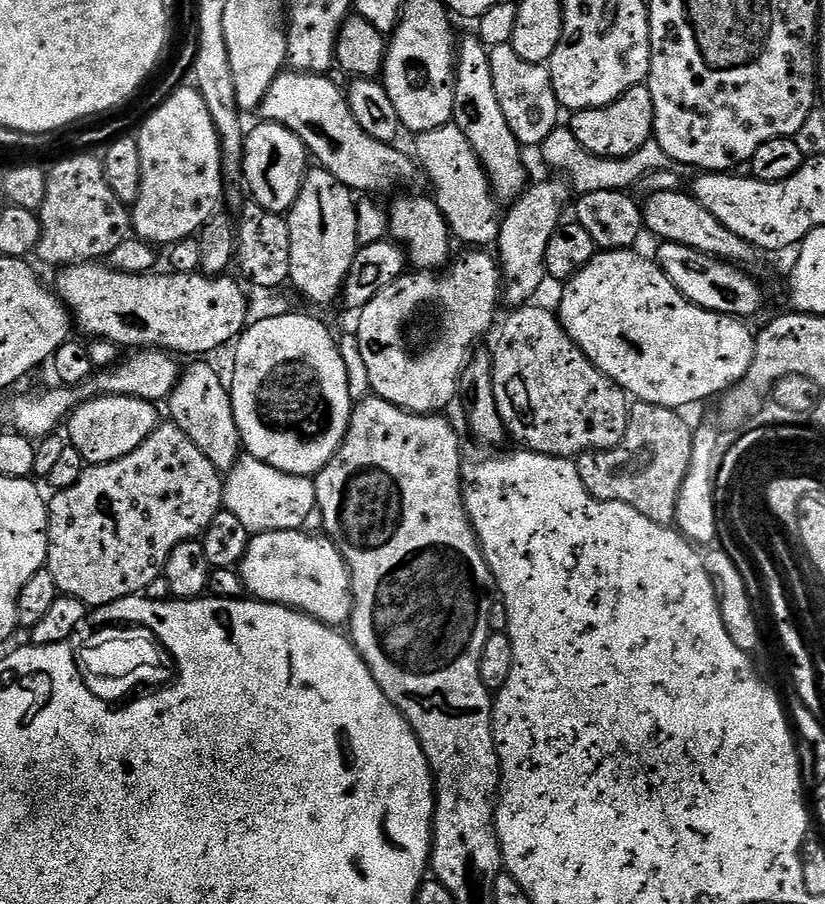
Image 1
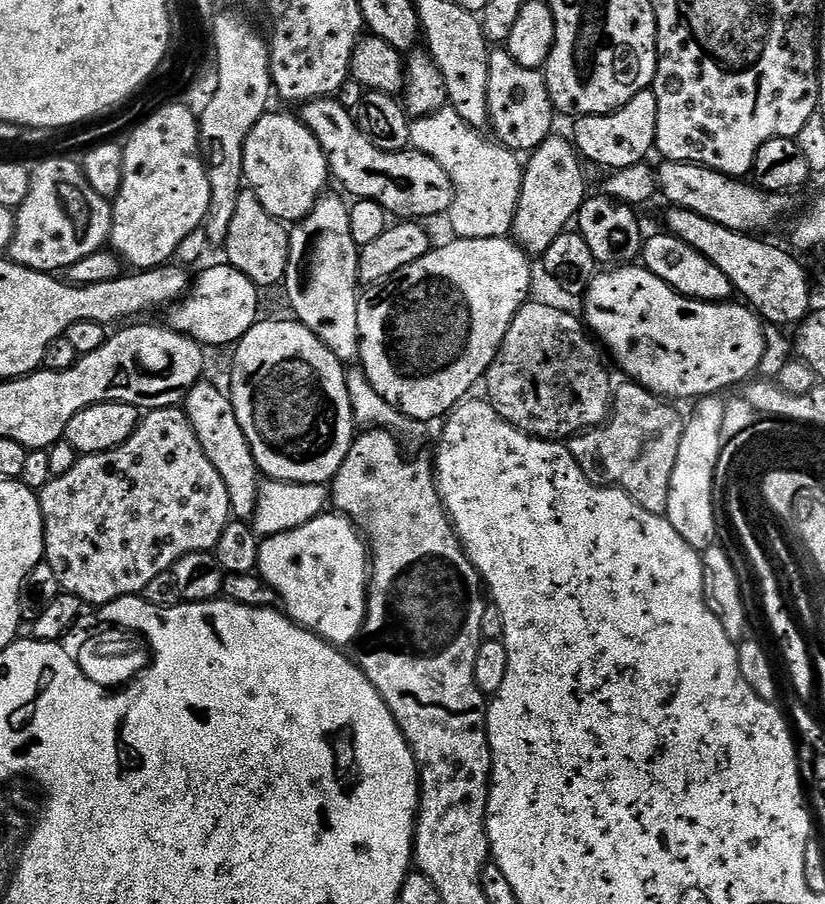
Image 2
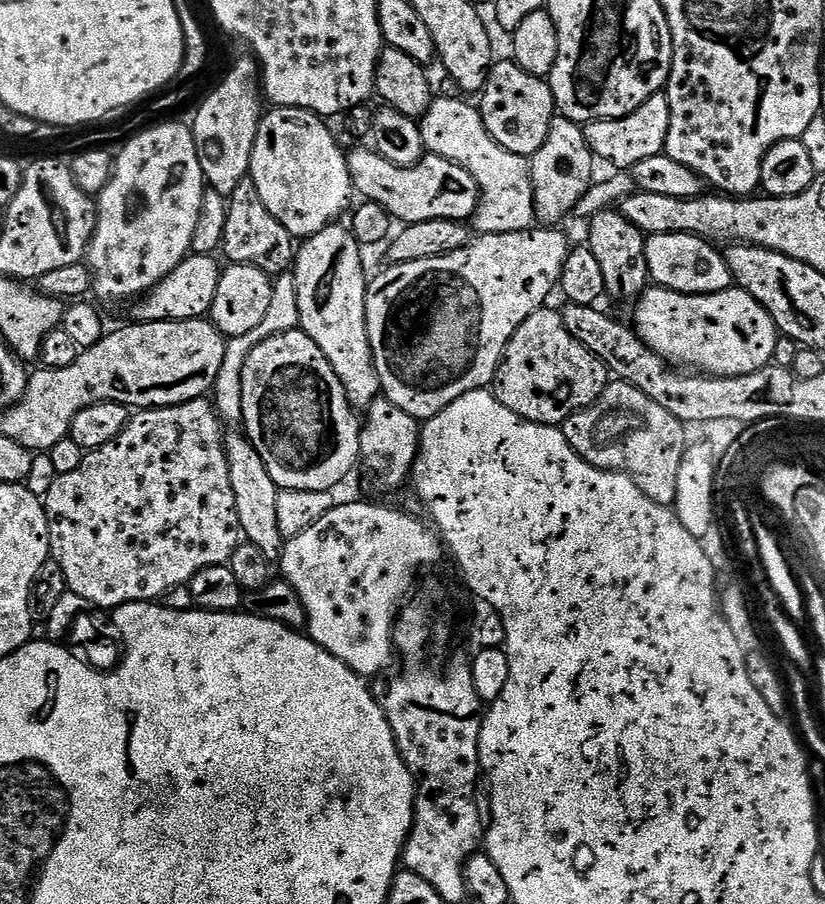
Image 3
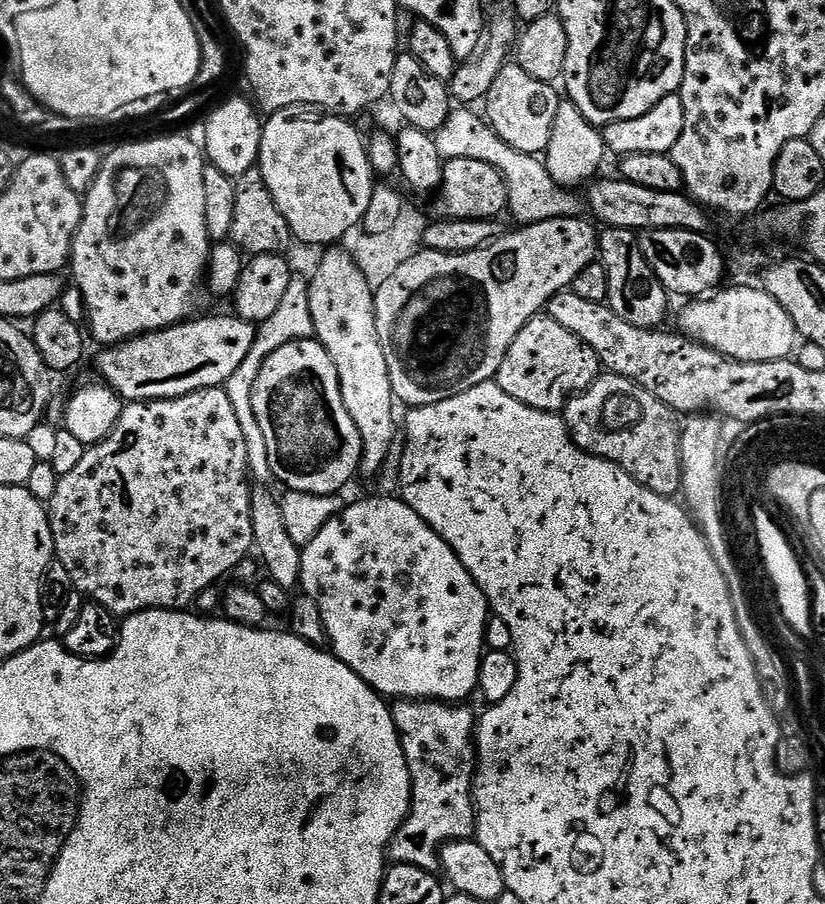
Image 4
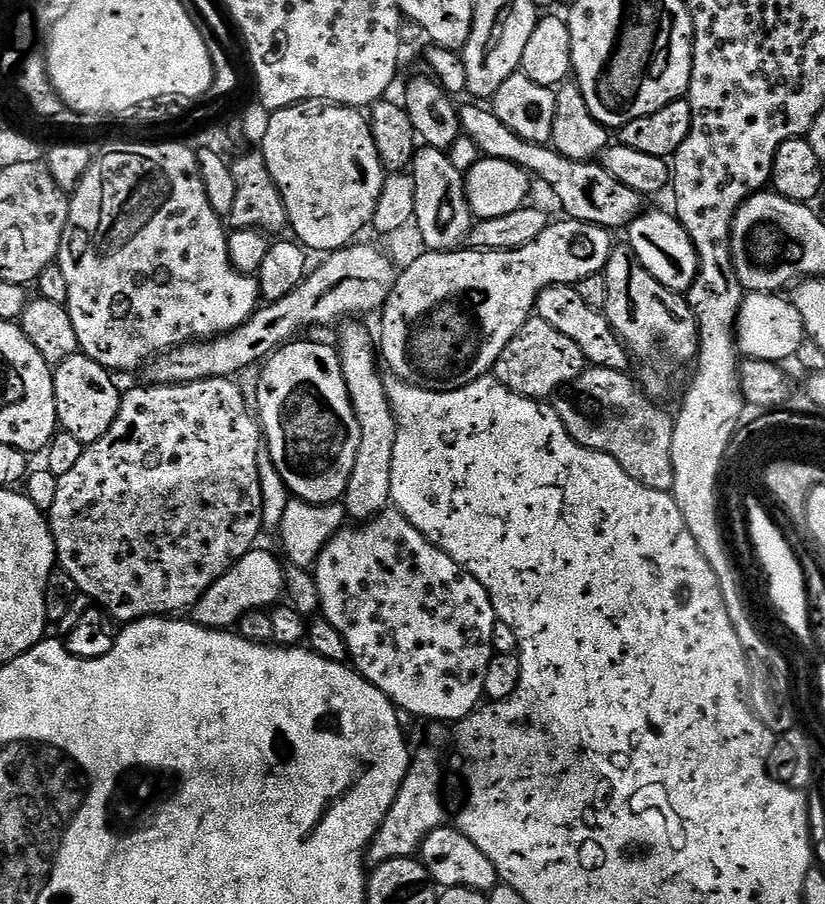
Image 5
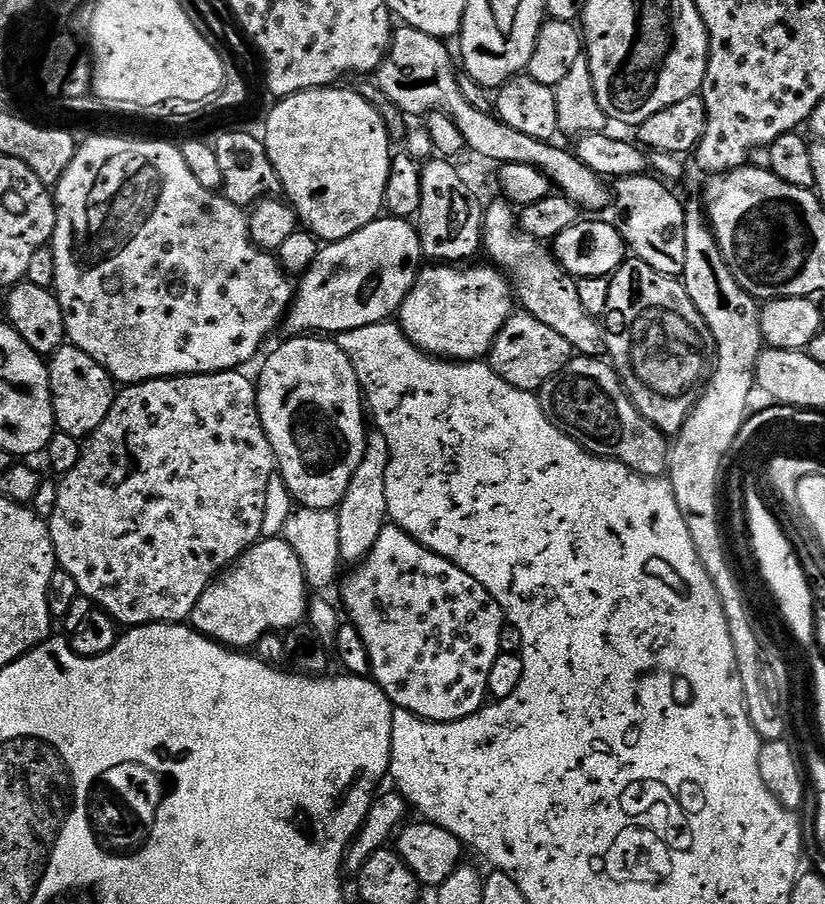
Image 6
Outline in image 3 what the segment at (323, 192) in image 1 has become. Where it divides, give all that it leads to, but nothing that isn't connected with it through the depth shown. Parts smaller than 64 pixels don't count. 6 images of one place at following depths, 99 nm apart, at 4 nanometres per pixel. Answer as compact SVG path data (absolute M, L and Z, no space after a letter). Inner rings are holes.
M340 222L328 224L299 245L294 265L296 312L300 315L298 328L315 342L322 354L326 354L353 409L367 410L381 395L366 330L369 277L364 276L364 260L360 257L362 245L354 238L351 227L344 225L343 228L342 225Z

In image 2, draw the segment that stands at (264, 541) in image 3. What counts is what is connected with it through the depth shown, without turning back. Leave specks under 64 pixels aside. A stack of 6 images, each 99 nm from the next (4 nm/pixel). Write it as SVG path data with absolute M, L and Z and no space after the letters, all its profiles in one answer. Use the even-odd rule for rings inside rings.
M201 382L191 388L182 407L198 434L198 442L202 442L202 448L206 450L206 456L214 462L214 470L218 470L218 474L222 474L222 482L226 482L233 517L251 521L256 515L262 473L242 426L238 426L231 395L216 384Z

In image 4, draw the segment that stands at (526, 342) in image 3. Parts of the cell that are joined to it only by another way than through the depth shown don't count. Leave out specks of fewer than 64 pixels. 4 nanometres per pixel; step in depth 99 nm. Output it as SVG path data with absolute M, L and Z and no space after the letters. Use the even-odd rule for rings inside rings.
M537 314L530 317L526 326L522 326L510 350L506 350L506 358L502 358L502 366L497 370L494 379L503 392L510 394L510 398L518 398L518 402L534 410L559 413L573 396L577 396L579 392L585 392L595 382L596 377L601 375L601 372L600 360L594 354L594 350L590 350L590 346L574 338L570 330L558 326L554 318L550 318L547 314Z

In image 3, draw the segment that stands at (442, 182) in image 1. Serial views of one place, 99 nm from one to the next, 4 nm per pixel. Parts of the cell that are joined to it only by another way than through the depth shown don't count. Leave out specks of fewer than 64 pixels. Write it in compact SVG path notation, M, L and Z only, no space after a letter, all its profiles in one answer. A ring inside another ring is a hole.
M437 95L429 109L418 120L422 142L425 149L433 156L441 156L466 170L478 182L480 204L470 224L477 233L489 236L490 234L510 234L511 232L527 232L537 223L535 214L534 186L531 185L531 166L529 157L510 154L494 138L490 138L490 130L480 117L479 107L475 103L467 104L467 99L455 96Z

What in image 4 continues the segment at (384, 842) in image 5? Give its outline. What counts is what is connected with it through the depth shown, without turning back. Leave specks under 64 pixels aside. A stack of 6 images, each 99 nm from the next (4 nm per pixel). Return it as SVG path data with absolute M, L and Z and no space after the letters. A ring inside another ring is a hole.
M402 700L391 705L392 717L400 735L400 745L406 754L406 762L412 779L412 805L408 817L388 844L386 856L393 865L409 864L430 873L440 868L438 855L443 844L452 840L466 840L473 835L476 823L474 803L474 777L478 757L474 743L477 717L472 717L468 706L445 704L438 700Z

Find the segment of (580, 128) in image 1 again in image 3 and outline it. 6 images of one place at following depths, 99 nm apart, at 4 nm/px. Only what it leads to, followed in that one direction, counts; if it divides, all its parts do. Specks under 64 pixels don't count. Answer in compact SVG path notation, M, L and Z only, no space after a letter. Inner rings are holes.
M655 92L638 110L617 120L591 120L583 125L586 142L595 159L605 160L616 170L630 170L646 158L654 158L663 153L666 134L670 130L670 102L664 92Z

